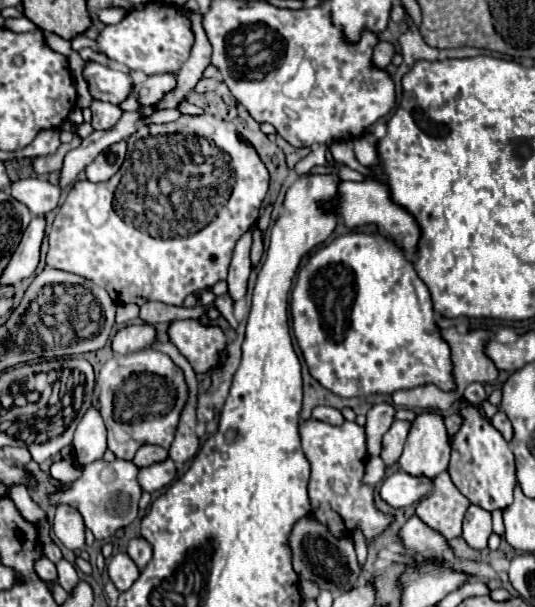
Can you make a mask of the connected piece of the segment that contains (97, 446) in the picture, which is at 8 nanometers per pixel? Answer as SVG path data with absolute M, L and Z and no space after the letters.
M91 406L81 418L75 430L73 448L75 448L75 460L79 466L87 466L103 458L107 450L107 430L105 430L103 418L99 416L99 408Z

